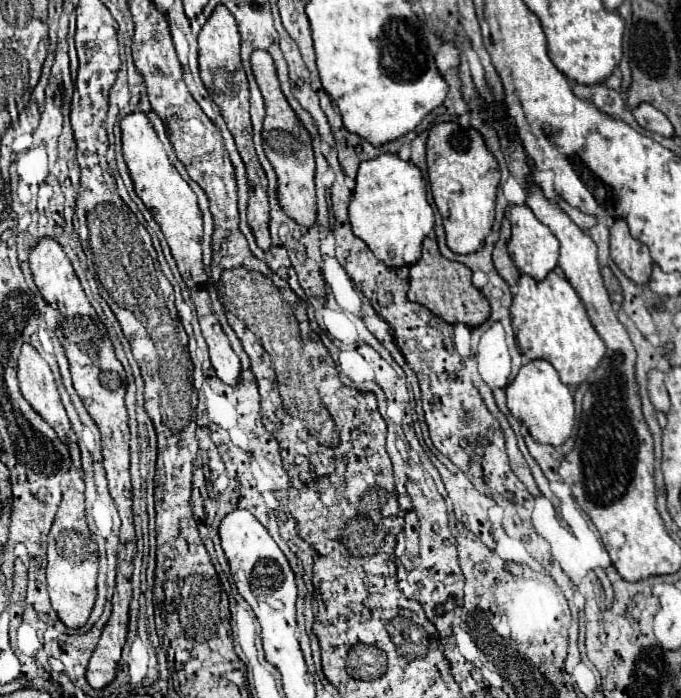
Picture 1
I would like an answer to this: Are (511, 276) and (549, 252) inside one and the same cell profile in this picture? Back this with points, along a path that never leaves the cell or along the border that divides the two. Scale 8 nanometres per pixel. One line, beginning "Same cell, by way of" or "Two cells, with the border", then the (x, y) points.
Two cells, with the border (506, 218), (509, 220), (512, 233), (507, 249), (520, 274)

